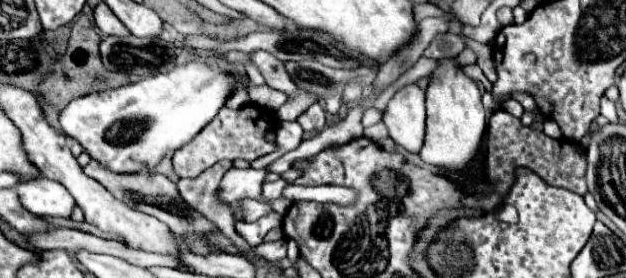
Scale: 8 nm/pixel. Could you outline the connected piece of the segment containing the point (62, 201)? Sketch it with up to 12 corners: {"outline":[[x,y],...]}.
{"outline":[[44,176],[20,182],[18,196],[38,216],[70,218],[66,188]]}

